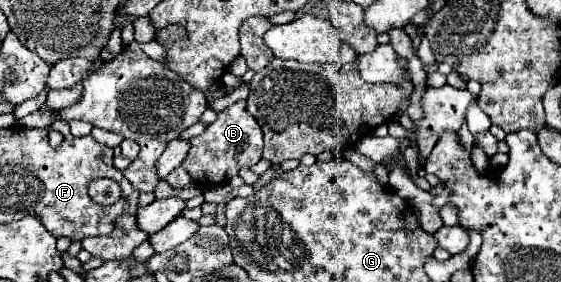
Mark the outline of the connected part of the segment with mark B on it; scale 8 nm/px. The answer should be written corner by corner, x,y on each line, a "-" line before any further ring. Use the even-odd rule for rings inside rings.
245,100
219,112
217,120
201,134
191,140
191,150
183,160
183,168
191,174
193,182
209,187
212,184
225,184
229,178
237,176
241,168
251,168
261,160
263,152
263,132
257,120
245,110

